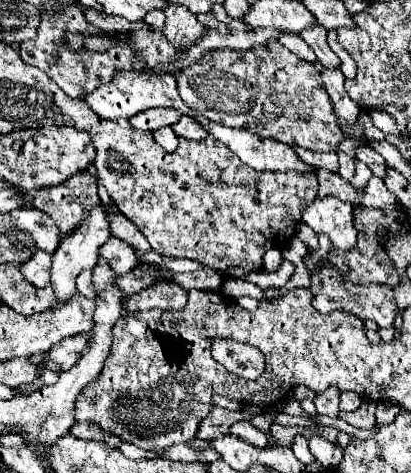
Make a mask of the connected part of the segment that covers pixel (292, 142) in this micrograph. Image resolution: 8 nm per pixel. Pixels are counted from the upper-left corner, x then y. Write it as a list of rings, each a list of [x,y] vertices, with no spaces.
[[[273,42],[273,46],[267,46],[265,50],[213,50],[193,66],[181,70],[177,76],[177,87],[191,110],[217,124],[243,128],[289,146],[301,146],[315,152],[337,150],[339,142],[345,140],[345,134],[337,130],[337,120],[329,110],[329,96],[321,86],[321,72],[311,62],[297,58],[281,42]]]

